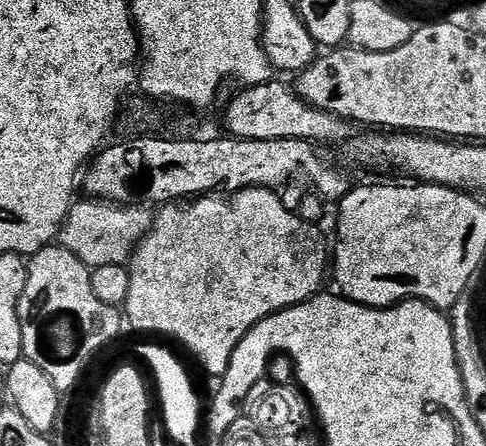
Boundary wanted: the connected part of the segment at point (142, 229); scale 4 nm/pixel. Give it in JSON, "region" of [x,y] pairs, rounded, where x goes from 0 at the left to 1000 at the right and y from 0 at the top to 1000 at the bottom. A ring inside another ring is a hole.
{"region":[[[154,448],[128,504],[123,547],[185,603],[259,594],[315,504],[319,480],[284,455],[237,460],[233,451],[175,448]]]}

